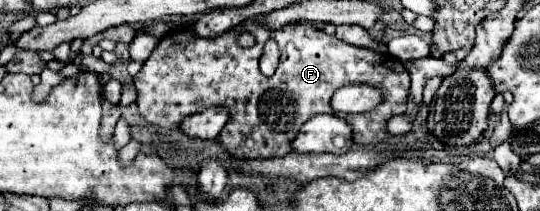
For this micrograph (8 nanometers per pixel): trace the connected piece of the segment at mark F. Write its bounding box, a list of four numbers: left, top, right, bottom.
[133,18,409,158]

